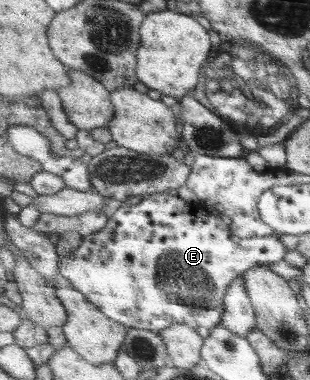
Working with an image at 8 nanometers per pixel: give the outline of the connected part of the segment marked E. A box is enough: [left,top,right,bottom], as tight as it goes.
[60,192,289,334]

